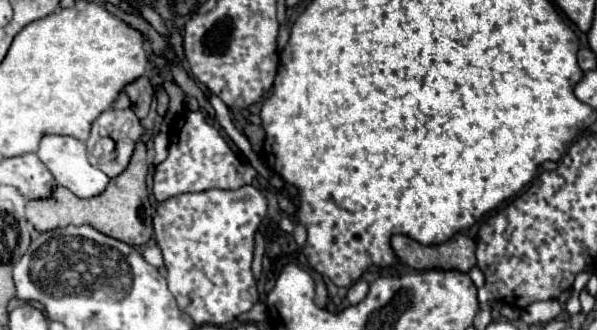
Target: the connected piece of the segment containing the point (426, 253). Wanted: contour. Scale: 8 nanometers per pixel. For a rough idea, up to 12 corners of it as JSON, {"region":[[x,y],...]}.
{"region":[[454,235],[444,245],[392,237],[394,253],[416,271],[476,265],[476,243]]}

